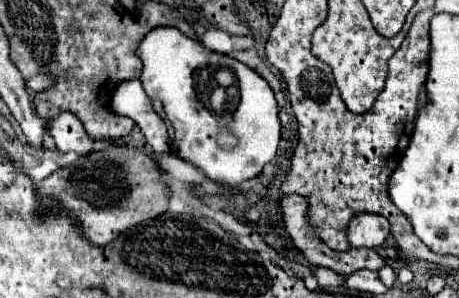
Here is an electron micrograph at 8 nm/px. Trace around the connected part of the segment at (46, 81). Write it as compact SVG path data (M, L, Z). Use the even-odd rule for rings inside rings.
M36 74L36 76L30 78L26 84L28 84L28 88L34 90L34 92L44 92L44 90L48 90L48 88L52 88L52 86L56 84L56 78L50 76L50 74Z

